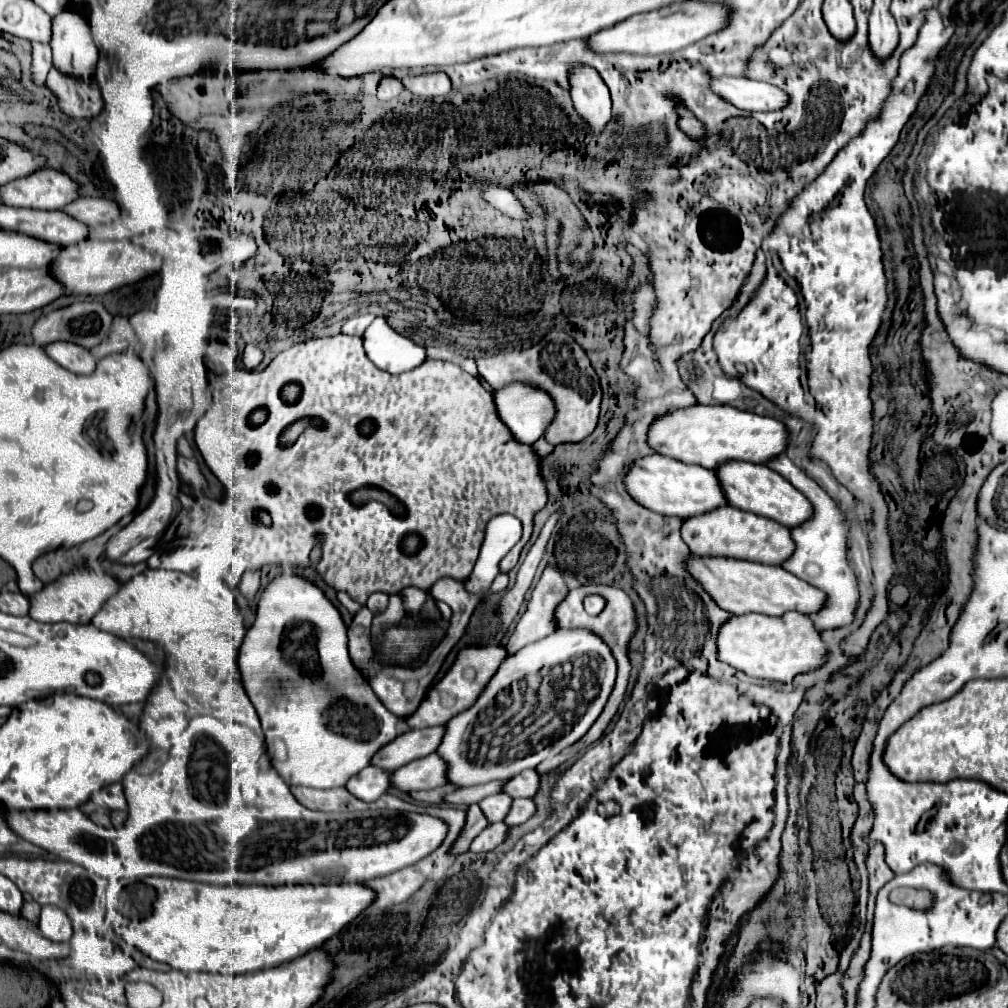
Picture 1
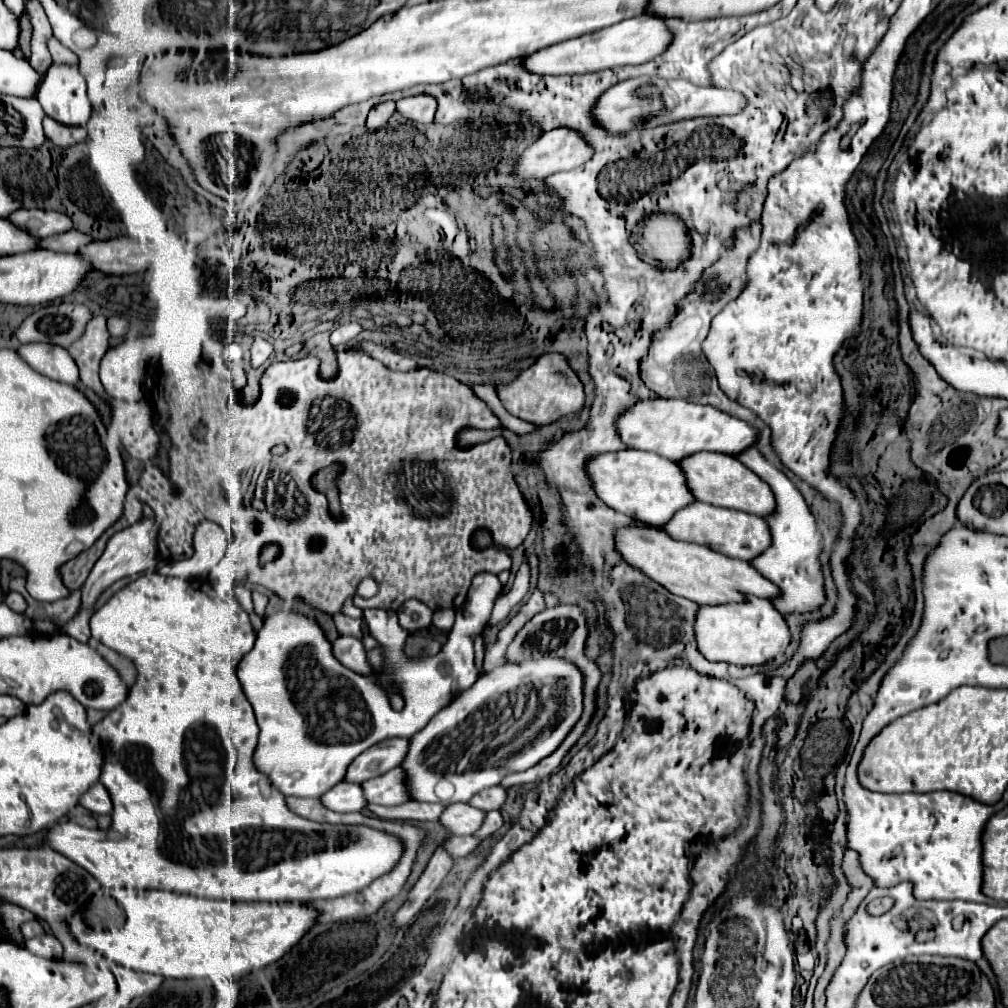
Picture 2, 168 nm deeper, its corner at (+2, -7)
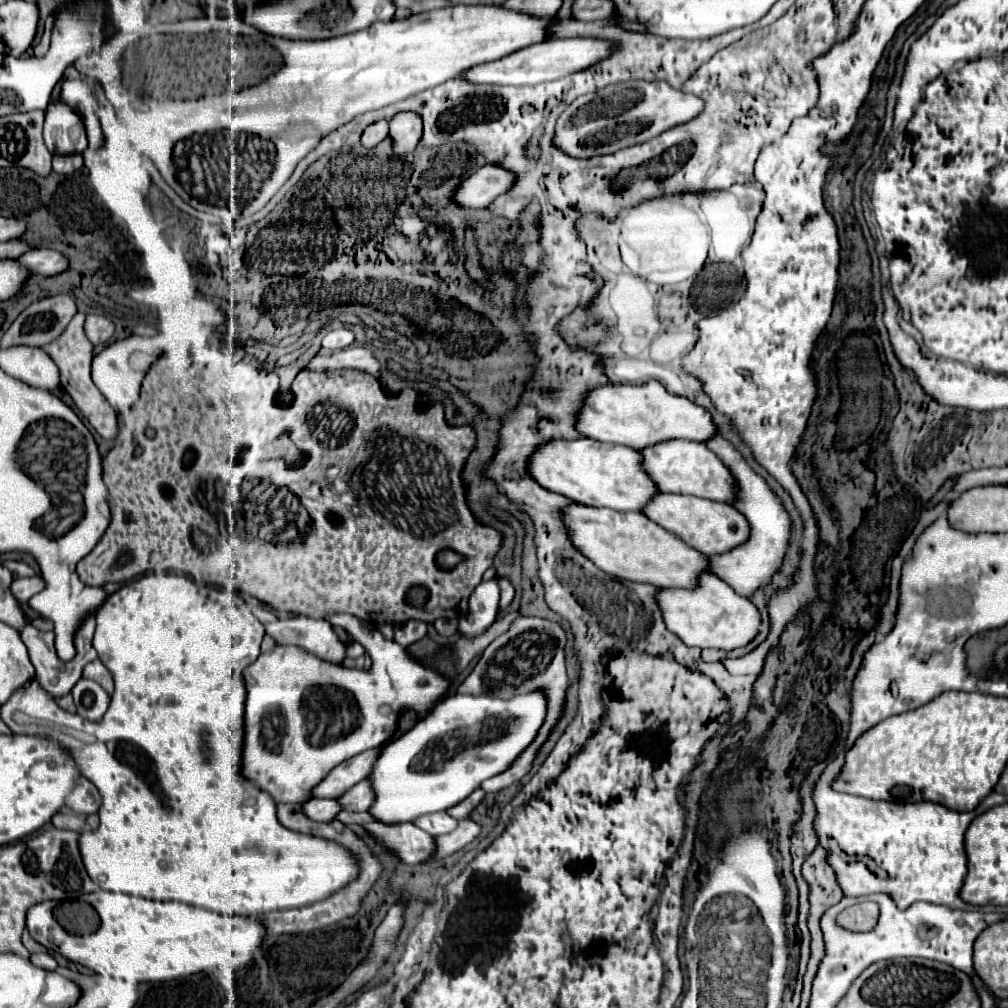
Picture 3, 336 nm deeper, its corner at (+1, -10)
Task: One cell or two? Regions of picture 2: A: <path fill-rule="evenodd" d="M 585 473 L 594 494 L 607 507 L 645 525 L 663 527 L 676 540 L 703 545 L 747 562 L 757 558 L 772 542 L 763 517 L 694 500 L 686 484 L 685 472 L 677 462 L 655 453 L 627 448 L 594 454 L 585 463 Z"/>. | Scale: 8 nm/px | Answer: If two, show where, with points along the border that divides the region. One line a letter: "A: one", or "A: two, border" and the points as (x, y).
A: two, border (695, 500), (683, 506), (663, 526)

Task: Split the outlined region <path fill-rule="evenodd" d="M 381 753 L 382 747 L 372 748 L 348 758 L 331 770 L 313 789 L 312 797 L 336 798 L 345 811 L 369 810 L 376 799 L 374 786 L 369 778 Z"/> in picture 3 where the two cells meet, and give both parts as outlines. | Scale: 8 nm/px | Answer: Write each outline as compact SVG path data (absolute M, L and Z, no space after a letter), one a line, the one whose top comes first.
M382 747L372 748L353 758L348 758L331 770L331 773L313 789L312 797L338 799L357 783L370 778L381 753Z
M365 779L347 790L342 796L339 796L338 802L341 804L342 810L365 812L365 810L369 810L373 806L375 799L374 786L371 780Z

